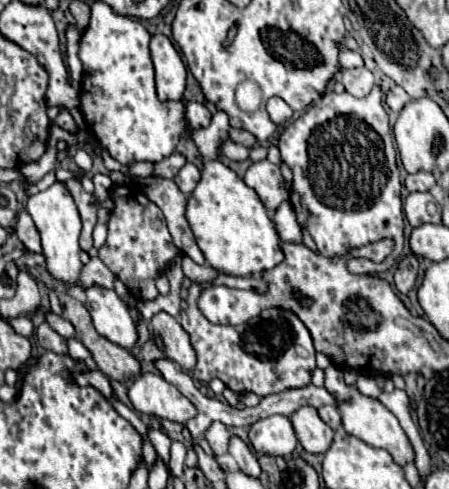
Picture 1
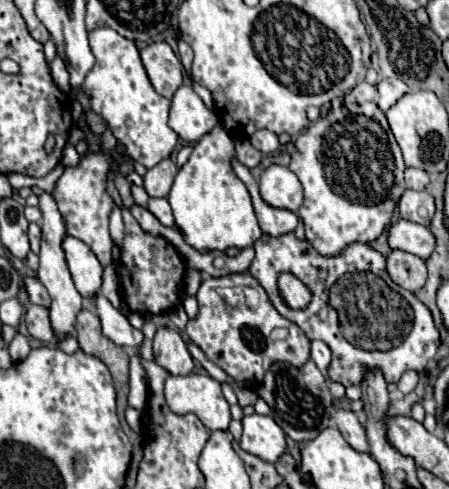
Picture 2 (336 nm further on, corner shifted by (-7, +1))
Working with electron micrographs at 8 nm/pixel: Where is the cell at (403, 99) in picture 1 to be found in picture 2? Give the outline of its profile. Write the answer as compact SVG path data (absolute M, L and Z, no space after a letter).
M382 79L378 83L378 107L382 111L388 111L408 91L408 85L400 79Z

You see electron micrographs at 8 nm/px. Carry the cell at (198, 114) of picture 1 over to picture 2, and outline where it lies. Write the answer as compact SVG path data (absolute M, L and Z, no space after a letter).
M182 85L172 97L172 109L168 125L186 143L196 143L204 133L208 133L218 123L218 115L208 111L202 99L192 87Z

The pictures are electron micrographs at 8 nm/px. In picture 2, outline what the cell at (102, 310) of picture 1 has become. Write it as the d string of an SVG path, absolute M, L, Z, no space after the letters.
M72 237L64 239L64 253L66 253L66 263L70 267L76 289L80 291L80 295L84 299L88 299L92 303L102 287L104 269L100 265L100 261L84 243L80 243L78 239L72 239Z

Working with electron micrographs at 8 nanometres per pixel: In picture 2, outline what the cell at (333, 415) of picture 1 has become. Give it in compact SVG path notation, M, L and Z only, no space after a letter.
M336 409L334 421L336 421L340 433L344 435L344 439L346 439L356 451L370 451L370 449L368 449L366 431L364 431L364 427L360 425L356 413L352 413L352 411L348 411L348 409Z

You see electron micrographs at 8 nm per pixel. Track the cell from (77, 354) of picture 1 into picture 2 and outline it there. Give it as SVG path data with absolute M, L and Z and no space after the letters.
M24 279L24 285L26 285L26 291L30 295L30 303L50 309L50 303L52 303L50 295L48 295L46 287L38 279Z

